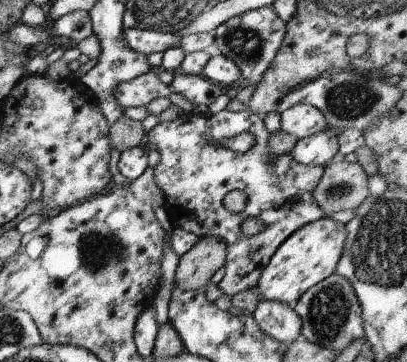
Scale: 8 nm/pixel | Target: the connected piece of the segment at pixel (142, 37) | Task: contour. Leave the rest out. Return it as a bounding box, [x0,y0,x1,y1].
[122,29,178,54]

